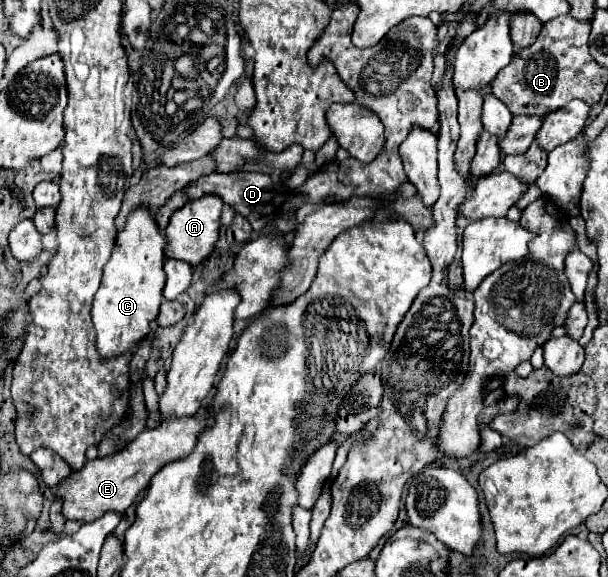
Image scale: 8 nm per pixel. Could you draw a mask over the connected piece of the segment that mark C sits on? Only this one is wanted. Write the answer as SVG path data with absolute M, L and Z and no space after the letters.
M145 205L135 207L127 215L125 229L117 235L113 255L103 269L101 287L91 309L97 331L97 349L103 357L115 357L133 349L151 331L149 323L157 317L163 301L165 245L167 237L161 233L155 213Z

